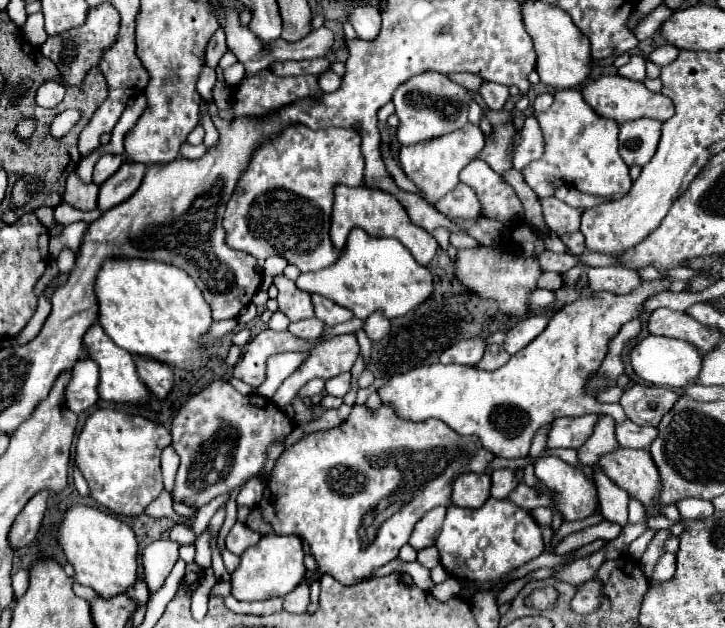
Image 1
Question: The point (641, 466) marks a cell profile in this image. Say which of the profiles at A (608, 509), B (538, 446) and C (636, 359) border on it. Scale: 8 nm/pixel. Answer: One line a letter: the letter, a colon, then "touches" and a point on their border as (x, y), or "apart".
A: touches (613, 480)
B: apart
C: apart

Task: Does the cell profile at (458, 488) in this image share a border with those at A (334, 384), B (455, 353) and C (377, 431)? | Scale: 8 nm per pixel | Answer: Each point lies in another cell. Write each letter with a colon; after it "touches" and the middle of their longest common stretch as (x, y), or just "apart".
A: apart
B: apart
C: touches (457, 477)

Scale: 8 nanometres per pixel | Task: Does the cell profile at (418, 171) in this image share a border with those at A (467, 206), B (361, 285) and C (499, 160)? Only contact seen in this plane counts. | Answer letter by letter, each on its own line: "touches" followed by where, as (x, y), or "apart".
A: touches (446, 194)
B: apart
C: touches (482, 146)

